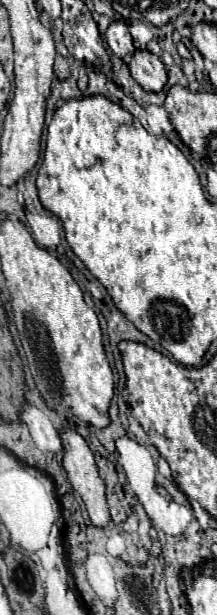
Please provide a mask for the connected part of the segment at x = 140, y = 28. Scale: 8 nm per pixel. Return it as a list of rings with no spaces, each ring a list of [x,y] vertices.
[[[142,21],[132,23],[130,25],[130,33],[132,33],[132,37],[134,37],[134,41],[138,43],[140,49],[146,49],[148,41],[152,41],[152,37],[154,37],[152,31],[150,31],[150,27],[146,23],[142,23]]]

